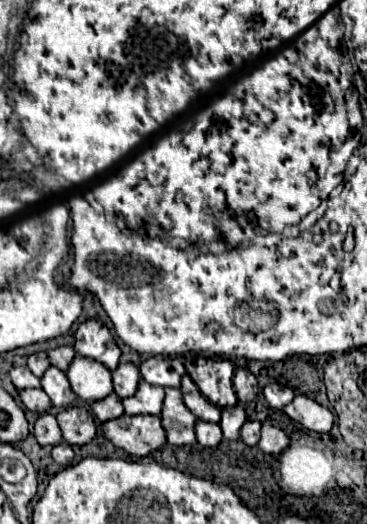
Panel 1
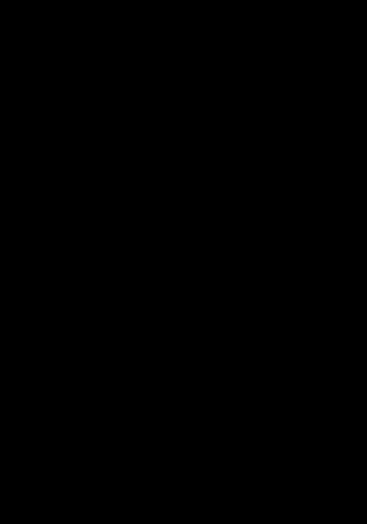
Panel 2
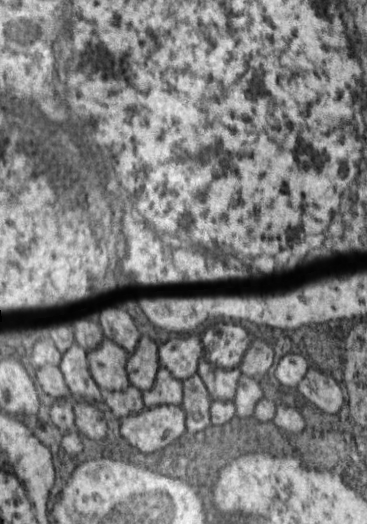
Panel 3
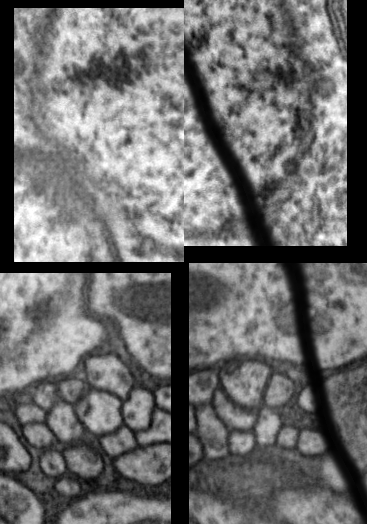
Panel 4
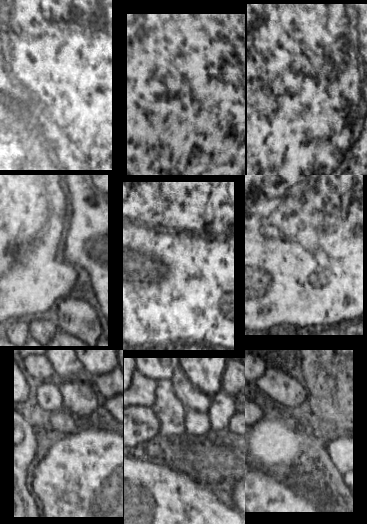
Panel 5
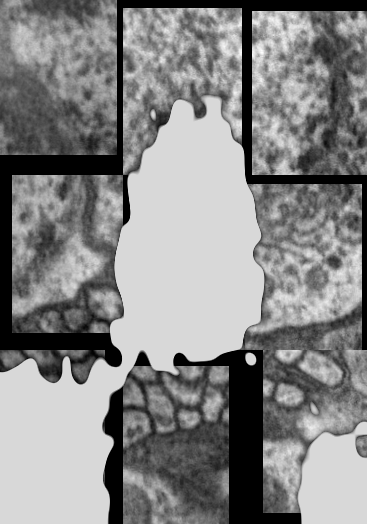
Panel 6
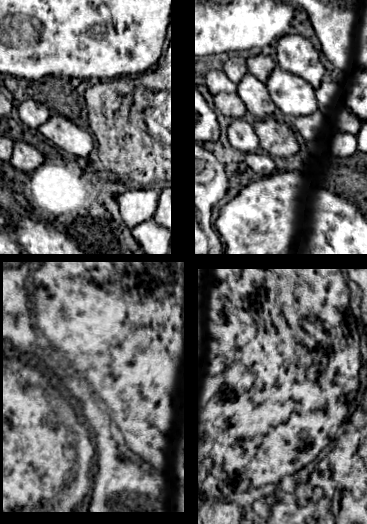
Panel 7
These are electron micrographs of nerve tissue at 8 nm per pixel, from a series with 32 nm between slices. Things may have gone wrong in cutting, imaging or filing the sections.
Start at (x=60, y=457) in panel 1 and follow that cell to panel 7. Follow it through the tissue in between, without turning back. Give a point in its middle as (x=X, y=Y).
(x=261, y=163)

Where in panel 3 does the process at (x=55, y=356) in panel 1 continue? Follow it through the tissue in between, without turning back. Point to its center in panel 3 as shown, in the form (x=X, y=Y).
(x=88, y=335)

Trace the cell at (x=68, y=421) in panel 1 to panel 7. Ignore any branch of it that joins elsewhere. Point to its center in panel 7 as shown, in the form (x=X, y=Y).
(x=278, y=139)

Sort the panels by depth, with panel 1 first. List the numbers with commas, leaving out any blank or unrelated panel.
1, 7, 5, 4, 6, 3

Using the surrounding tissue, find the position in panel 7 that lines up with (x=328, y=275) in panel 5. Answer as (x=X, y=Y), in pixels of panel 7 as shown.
(x=108, y=27)

